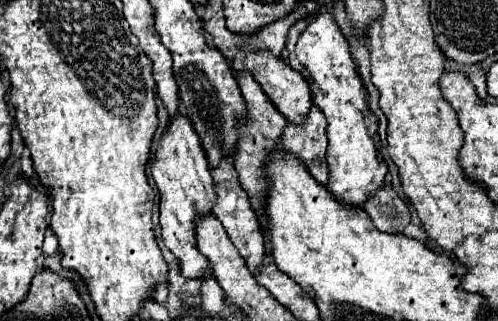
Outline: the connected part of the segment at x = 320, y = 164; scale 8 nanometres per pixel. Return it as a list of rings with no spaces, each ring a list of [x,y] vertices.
[[[312,107],[304,125],[288,123],[280,139],[280,147],[292,153],[320,185],[328,183],[326,145],[326,117],[318,107]]]

